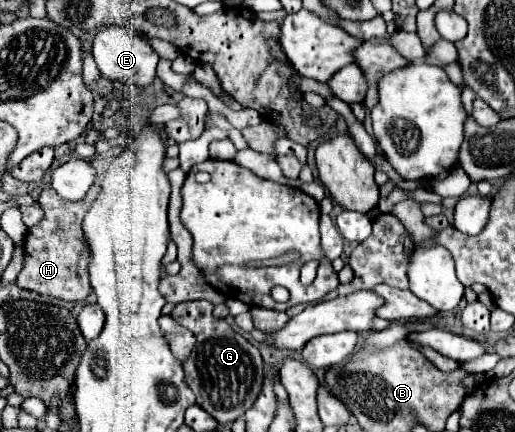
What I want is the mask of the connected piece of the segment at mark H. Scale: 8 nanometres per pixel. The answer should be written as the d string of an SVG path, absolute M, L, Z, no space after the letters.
M97 187L87 193L85 199L77 203L63 201L53 189L43 189L39 195L39 203L45 211L45 217L29 229L23 251L25 265L17 277L17 285L21 289L31 289L41 295L51 295L63 301L83 301L91 293L91 283L87 275L87 243L83 243L83 215L89 211L93 199L97 195Z

